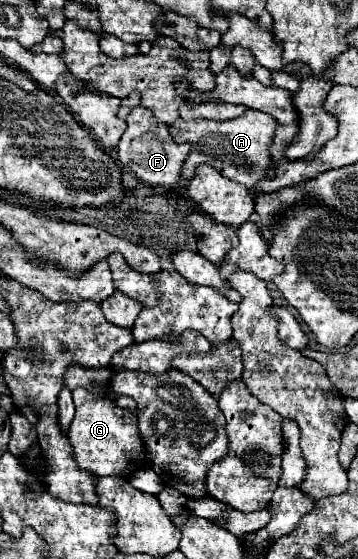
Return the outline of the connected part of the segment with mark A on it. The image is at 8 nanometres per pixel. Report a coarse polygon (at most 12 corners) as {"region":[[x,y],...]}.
{"region":[[276,118],[174,122],[190,142],[182,176],[198,164],[254,190],[276,174]]}

